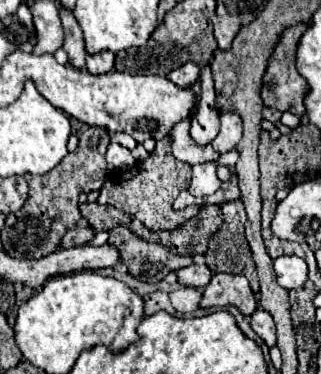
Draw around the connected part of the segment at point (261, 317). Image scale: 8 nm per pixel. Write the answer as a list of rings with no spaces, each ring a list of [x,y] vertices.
[[[256,310],[250,316],[250,326],[252,330],[266,342],[268,348],[276,346],[276,332],[274,332],[274,320],[266,310]]]

